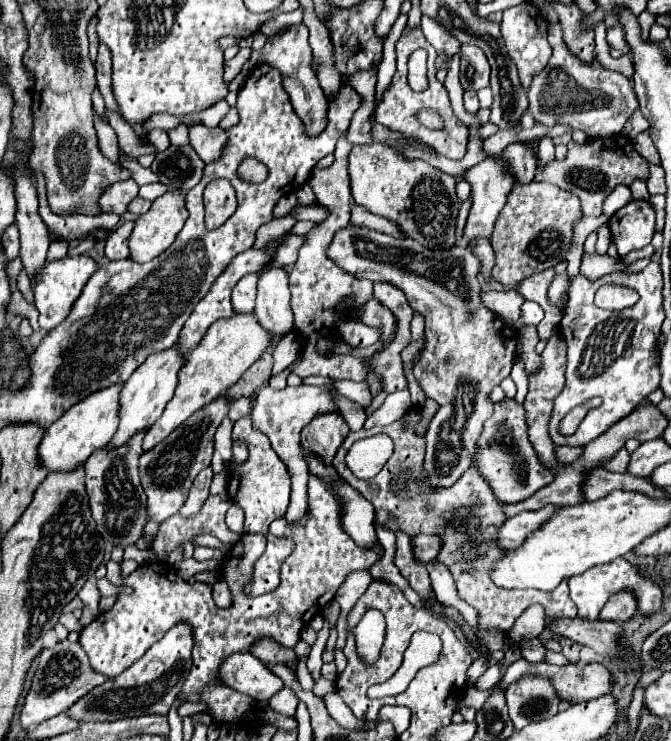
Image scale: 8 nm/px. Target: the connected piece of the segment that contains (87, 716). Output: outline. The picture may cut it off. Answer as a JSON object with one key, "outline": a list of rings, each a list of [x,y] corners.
{"outline":[[[177,624],[177,628],[171,628],[171,632],[167,632],[167,636],[153,644],[149,652],[143,654],[143,658],[139,658],[133,666],[81,696],[67,710],[67,716],[77,722],[115,722],[145,714],[167,716],[191,668],[191,648],[191,630],[187,628],[187,624]]]}

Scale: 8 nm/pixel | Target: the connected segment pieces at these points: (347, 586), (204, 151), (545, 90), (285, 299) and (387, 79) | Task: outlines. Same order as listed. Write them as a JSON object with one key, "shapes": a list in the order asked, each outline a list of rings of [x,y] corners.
{"shapes":[[[[353,572],[347,576],[347,582],[343,582],[343,588],[339,588],[335,600],[341,604],[341,620],[345,622],[347,612],[355,606],[355,602],[361,598],[361,594],[369,588],[371,574],[369,572]]],[[[203,124],[189,126],[189,146],[193,146],[197,156],[205,162],[211,162],[215,156],[219,156],[223,140],[227,140],[227,136],[221,128],[207,128]]],[[[559,24],[549,26],[549,44],[553,48],[553,56],[547,68],[543,68],[539,76],[535,76],[535,84],[531,84],[529,88],[529,108],[533,118],[547,126],[553,126],[557,122],[577,122],[577,128],[591,138],[617,136],[625,120],[639,108],[631,80],[619,72],[601,68],[597,60],[585,64],[575,58],[561,38]]],[[[273,264],[267,266],[259,274],[255,314],[259,322],[275,336],[281,336],[293,328],[293,312],[289,306],[289,298],[291,294],[287,286],[287,270]]],[[[400,14],[393,24],[389,34],[384,39],[383,59],[378,66],[375,102],[376,105],[389,87],[396,71],[396,43],[399,40],[407,23],[408,16]]]]}

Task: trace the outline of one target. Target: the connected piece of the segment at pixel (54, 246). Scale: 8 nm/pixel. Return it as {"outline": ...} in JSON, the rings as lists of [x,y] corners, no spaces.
{"outline":[[[51,242],[49,252],[47,252],[47,262],[63,258],[65,254],[67,254],[67,242]]]}

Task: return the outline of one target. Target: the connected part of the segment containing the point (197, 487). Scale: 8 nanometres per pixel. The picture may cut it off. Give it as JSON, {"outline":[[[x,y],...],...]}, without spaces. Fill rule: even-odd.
{"outline":[[[211,468],[203,470],[203,472],[195,478],[195,482],[193,482],[193,486],[191,486],[191,492],[189,492],[189,498],[187,498],[187,502],[183,504],[183,508],[179,510],[179,514],[181,514],[183,518],[195,516],[195,512],[199,512],[199,510],[203,508],[203,504],[205,504],[205,500],[207,500],[207,496],[209,496],[211,480],[213,480],[213,470],[211,470]]]}

